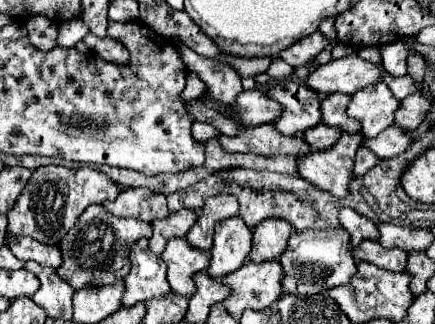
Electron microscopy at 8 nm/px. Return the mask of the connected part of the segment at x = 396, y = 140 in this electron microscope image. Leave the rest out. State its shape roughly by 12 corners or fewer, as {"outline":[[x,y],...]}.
{"outline":[[395,126],[361,140],[381,160],[397,156],[411,144]]}

